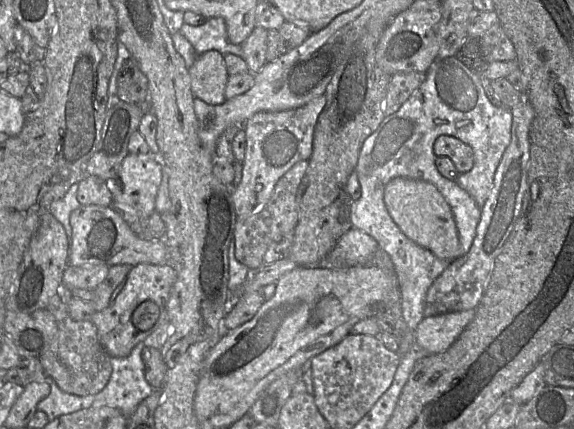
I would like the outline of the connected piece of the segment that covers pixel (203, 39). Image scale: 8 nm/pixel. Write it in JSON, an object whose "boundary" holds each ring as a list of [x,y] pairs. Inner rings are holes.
{"boundary":[[[221,17],[209,18],[200,26],[184,23],[180,32],[192,44],[197,54],[215,50],[223,55],[231,53],[242,58],[244,56],[242,46],[229,41],[226,23]]]}

